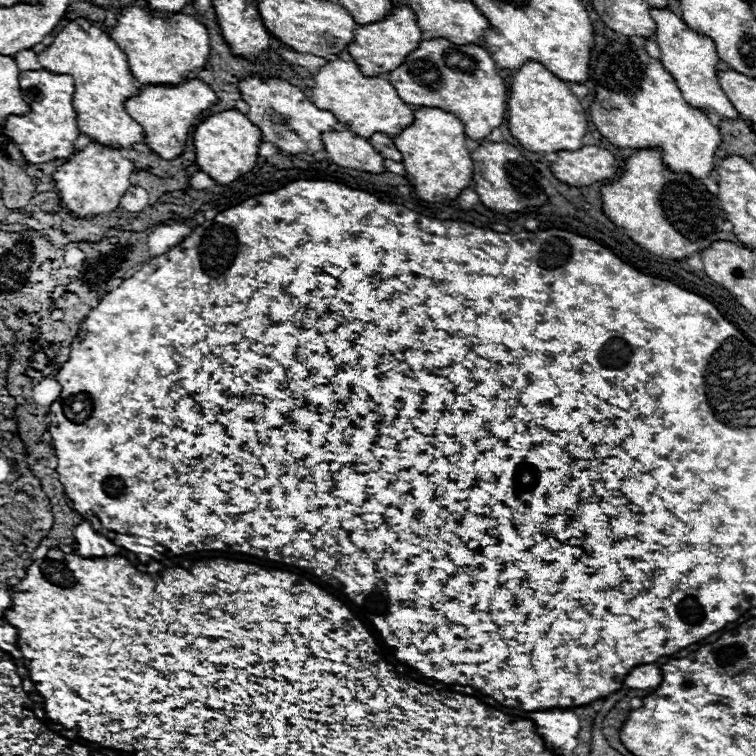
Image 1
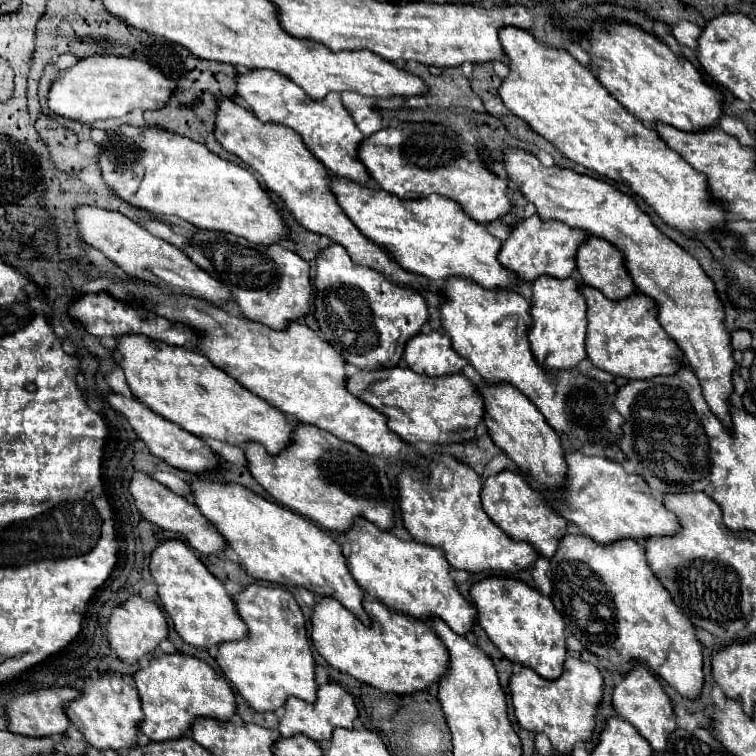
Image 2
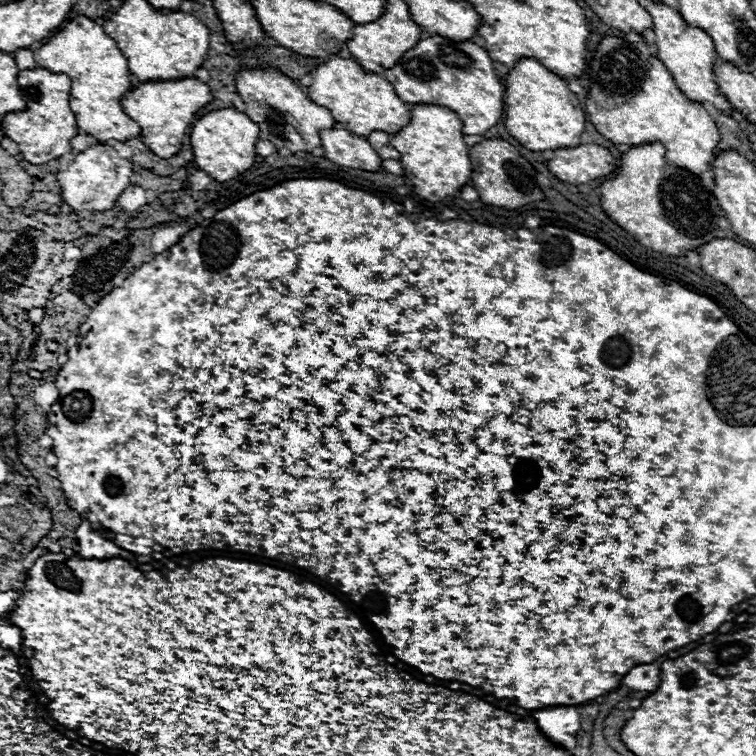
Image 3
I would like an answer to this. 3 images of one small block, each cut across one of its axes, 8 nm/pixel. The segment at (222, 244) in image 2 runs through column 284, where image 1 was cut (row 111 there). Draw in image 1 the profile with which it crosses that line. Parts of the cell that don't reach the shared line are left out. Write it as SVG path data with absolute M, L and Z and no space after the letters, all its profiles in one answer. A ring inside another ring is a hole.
M246 78L240 82L242 100L250 106L248 118L262 132L262 140L272 142L286 154L316 154L324 150L322 134L336 130L338 120L328 112L320 110L310 102L304 92L280 78Z

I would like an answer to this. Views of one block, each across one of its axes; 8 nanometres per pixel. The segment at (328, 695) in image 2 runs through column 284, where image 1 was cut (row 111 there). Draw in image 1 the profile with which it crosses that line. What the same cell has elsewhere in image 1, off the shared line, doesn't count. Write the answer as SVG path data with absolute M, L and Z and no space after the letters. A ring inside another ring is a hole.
M652 8L650 16L656 22L656 42L658 42L660 52L662 52L662 64L676 80L686 102L704 110L704 112L716 112L720 118L738 120L740 114L736 112L736 108L732 108L730 100L724 96L724 92L720 90L720 84L718 84L720 58L718 58L714 42L710 38L704 38L704 36L696 34L694 30L690 30L684 24L684 20L678 18L670 10Z

